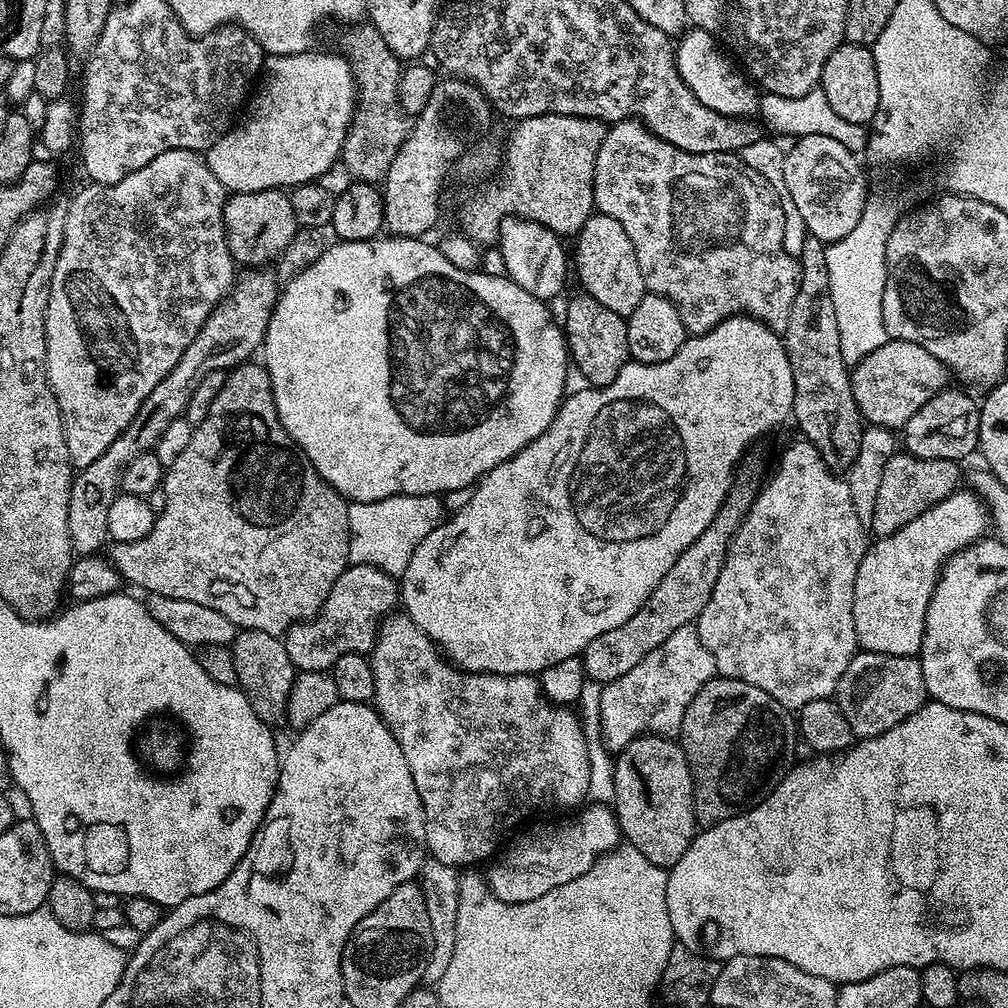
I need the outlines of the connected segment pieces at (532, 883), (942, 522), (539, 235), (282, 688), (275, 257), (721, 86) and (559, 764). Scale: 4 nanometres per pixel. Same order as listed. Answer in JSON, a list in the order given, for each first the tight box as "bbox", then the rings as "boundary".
[{"bbox":[486,802,622,904],"boundary":[[[592,802],[587,806],[589,808],[581,807],[580,816],[573,820],[560,820],[557,824],[536,824],[521,836],[513,835],[513,840],[507,841],[508,849],[506,844],[503,851],[487,865],[486,883],[489,890],[502,902],[521,904],[542,898],[542,894],[551,888],[586,874],[596,859],[611,852],[622,840],[615,811],[611,807],[600,802]]]},{"bbox":[852,490,990,656],"boundary":[[[972,490],[951,492],[894,534],[873,539],[854,578],[852,617],[856,643],[865,652],[916,656],[922,646],[926,610],[940,570],[948,557],[985,539],[990,528],[988,505]]]},{"bbox":[498,216,570,302],"boundary":[[[508,216],[500,221],[498,247],[508,279],[545,302],[565,291],[564,279],[570,271],[570,260],[564,257],[564,248],[560,244],[563,244],[561,237],[545,224],[522,220],[519,216]]]},{"bbox":[230,628,298,726],"boundary":[[[246,628],[237,631],[230,647],[234,658],[236,684],[250,702],[254,714],[258,714],[260,721],[269,726],[280,723],[283,725],[288,707],[288,692],[298,675],[297,668],[290,662],[290,654],[286,654],[283,639],[262,630]]]},{"bbox":[224,188,298,268],"boundary":[[[279,188],[254,193],[233,192],[224,201],[224,229],[237,265],[251,268],[271,265],[279,261],[298,231],[292,197]]]},{"bbox":[674,26,757,118],"boundary":[[[692,26],[679,37],[678,41],[680,45],[676,48],[676,56],[674,52],[676,75],[695,100],[702,102],[702,106],[706,106],[716,115],[725,118],[748,118],[751,117],[748,116],[751,112],[753,115],[757,111],[757,89],[741,75],[737,65],[725,55],[716,37],[711,36],[706,30]]]},{"bbox":[370,615,590,866],"boundary":[[[389,615],[381,623],[376,633],[376,642],[370,651],[374,676],[374,694],[371,703],[394,734],[398,746],[402,746],[406,766],[410,766],[410,778],[414,778],[414,786],[418,786],[418,798],[422,798],[422,810],[424,811],[424,843],[431,859],[453,866],[461,866],[460,864],[476,866],[479,860],[487,861],[501,847],[502,841],[505,839],[504,832],[511,833],[513,831],[511,828],[515,824],[522,823],[527,816],[532,816],[535,812],[548,812],[551,808],[574,807],[573,809],[575,809],[581,803],[579,800],[583,801],[587,797],[590,782],[588,740],[584,737],[579,715],[571,707],[557,706],[546,699],[544,692],[540,689],[539,679],[535,675],[499,676],[489,672],[466,672],[457,668],[455,664],[445,659],[428,635],[422,630],[418,630],[418,626],[408,615],[396,615]]]}]

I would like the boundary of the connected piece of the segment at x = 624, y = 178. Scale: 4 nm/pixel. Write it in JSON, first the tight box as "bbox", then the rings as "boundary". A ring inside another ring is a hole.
{"bbox":[590,118,800,334],"boundary":[[[629,118],[616,123],[605,131],[604,140],[600,143],[600,149],[596,155],[596,165],[592,171],[592,183],[590,195],[595,211],[601,216],[614,218],[622,230],[626,230],[626,238],[630,238],[630,246],[634,250],[634,258],[638,262],[638,270],[644,279],[644,287],[648,292],[658,294],[666,298],[678,310],[685,329],[689,333],[699,334],[708,332],[715,324],[720,324],[728,316],[743,314],[753,316],[755,320],[761,320],[773,330],[783,329],[790,314],[791,303],[794,302],[795,292],[798,290],[800,278],[800,265],[797,257],[791,256],[783,248],[783,230],[785,213],[780,213],[772,205],[772,200],[764,192],[759,192],[748,180],[736,180],[732,168],[723,164],[721,157],[707,152],[687,152],[681,148],[675,148],[662,138],[658,138],[653,132],[648,131],[641,121]]]}

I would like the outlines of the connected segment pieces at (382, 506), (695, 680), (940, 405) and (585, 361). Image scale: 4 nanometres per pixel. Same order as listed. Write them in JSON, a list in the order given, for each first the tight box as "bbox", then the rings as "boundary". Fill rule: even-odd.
[{"bbox":[348,496,445,577],"boundary":[[[390,496],[374,501],[355,501],[348,506],[348,558],[353,564],[369,564],[401,577],[410,554],[445,519],[440,496]]]},{"bbox":[600,623,717,754],"boundary":[[[695,623],[686,626],[678,626],[662,646],[650,650],[642,662],[626,670],[620,678],[614,678],[614,682],[603,685],[600,689],[600,739],[605,748],[613,754],[619,754],[627,744],[636,736],[666,736],[675,737],[682,726],[682,718],[686,714],[686,706],[717,675],[714,666],[714,658],[706,646],[702,646],[700,636],[696,633]]]},{"bbox":[902,386,980,462],"boundary":[[[953,386],[945,387],[943,392],[934,394],[904,423],[902,429],[902,444],[906,447],[907,455],[917,456],[923,460],[955,460],[964,462],[971,452],[977,451],[980,439],[978,426],[980,425],[980,409],[977,401],[971,400],[964,392],[959,392]]]},{"bbox":[562,290,629,385],"boundary":[[[583,290],[569,296],[572,297],[569,298],[568,305],[564,308],[562,331],[568,345],[571,363],[578,370],[582,370],[582,374],[586,374],[589,385],[608,384],[629,359],[628,339],[626,338],[628,326],[625,317],[620,316],[614,310],[606,310],[602,302],[598,302]]]}]

